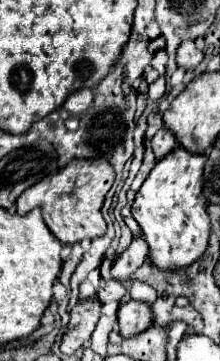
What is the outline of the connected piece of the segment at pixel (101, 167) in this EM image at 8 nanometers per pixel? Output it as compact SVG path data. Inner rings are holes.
M73 160L57 174L51 174L49 178L37 182L37 186L25 190L25 194L17 198L17 212L23 216L29 214L33 208L41 208L49 230L57 236L61 244L75 244L85 238L103 236L107 232L107 224L101 214L101 206L105 194L113 184L113 178L115 172L105 160L95 160L95 162Z

